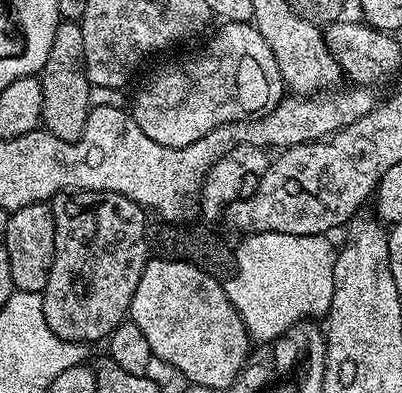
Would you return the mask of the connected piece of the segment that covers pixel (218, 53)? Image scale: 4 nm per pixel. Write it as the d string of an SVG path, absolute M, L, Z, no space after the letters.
M228 22L223 27L197 60L192 60L173 72L162 73L137 94L136 105L131 105L130 111L138 126L142 126L142 134L146 134L146 138L154 138L154 142L171 148L190 146L196 141L198 133L203 134L222 124L247 122L261 114L272 112L285 99L286 85L278 70L278 62L274 62L274 54L270 46L266 46L266 38L262 38L255 24Z

